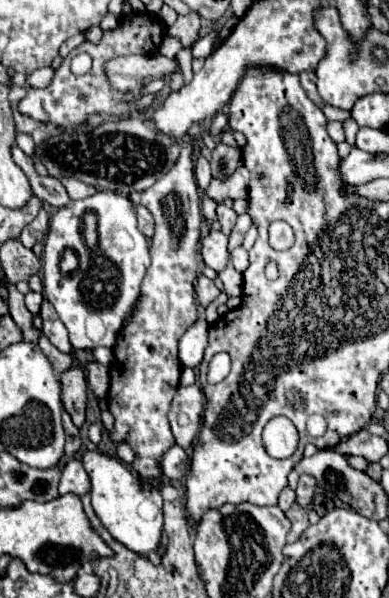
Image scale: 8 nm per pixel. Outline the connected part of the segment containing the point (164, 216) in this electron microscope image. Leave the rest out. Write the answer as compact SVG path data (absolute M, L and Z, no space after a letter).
M182 143L182 153L176 161L176 165L158 179L150 189L142 193L140 203L154 215L156 221L156 233L152 237L150 255L152 263L146 271L146 277L142 281L142 297L138 301L138 309L132 317L132 321L122 329L118 343L114 347L114 361L110 365L110 391L108 391L108 409L116 419L114 433L110 433L110 439L114 443L126 441L136 451L136 461L132 463L134 471L140 477L160 477L160 457L164 451L168 451L174 445L174 435L168 425L168 411L170 401L178 389L180 381L180 363L178 363L178 341L184 335L184 331L198 319L198 307L194 299L194 279L196 279L196 253L200 243L200 195L198 185L194 181L194 149L190 143Z

